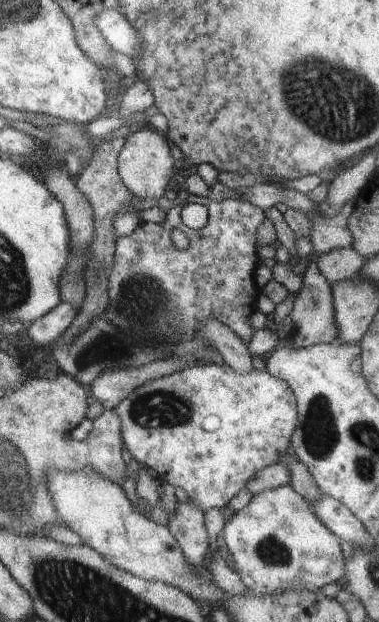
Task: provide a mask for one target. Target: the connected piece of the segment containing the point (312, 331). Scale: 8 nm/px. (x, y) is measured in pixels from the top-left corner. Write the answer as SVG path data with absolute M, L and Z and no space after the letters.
M311 259L311 262L306 267L306 270L303 274L302 279L302 288L298 291L298 296L294 304L294 308L292 312L285 317L283 321L279 325L275 324L274 322L269 323L269 319L267 318L267 314L263 314L258 310L253 312L250 316L250 324L254 330L257 329L269 329L273 331L275 335L277 335L278 345L279 346L286 346L287 348L295 348L296 350L301 348L308 348L314 346L315 344L330 344L333 340L337 339L336 337L336 319L335 319L335 309L333 307L333 298L332 298L332 286L323 274L319 271L315 259Z

